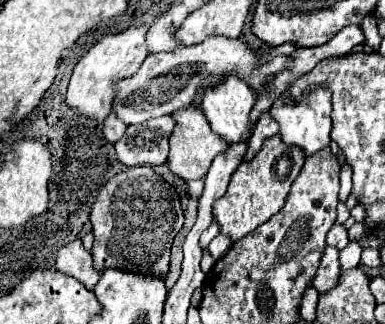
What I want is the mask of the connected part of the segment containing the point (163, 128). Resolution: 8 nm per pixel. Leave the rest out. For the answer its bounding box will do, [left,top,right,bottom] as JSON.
[115,115,175,167]

